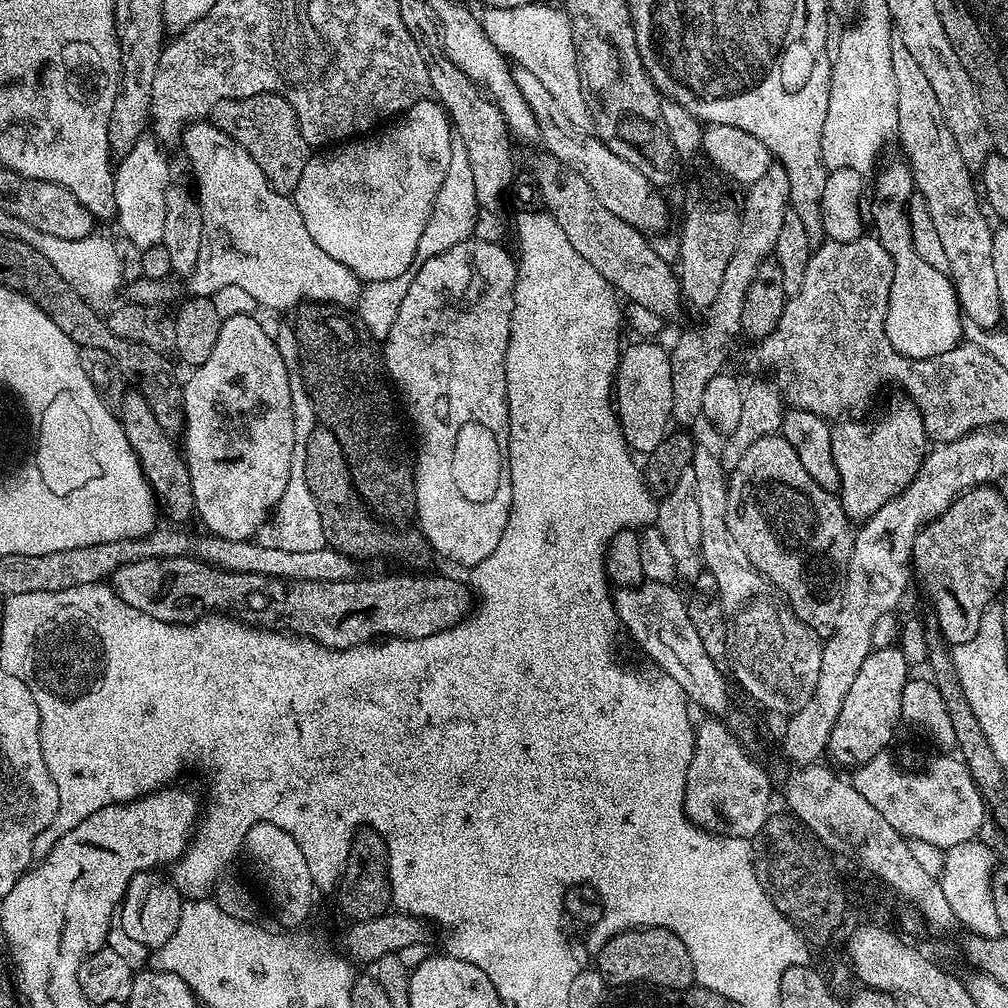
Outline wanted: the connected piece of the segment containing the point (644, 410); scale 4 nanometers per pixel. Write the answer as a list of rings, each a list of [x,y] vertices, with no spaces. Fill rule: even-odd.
[[[644,338],[639,342],[640,344],[632,344],[623,349],[620,354],[620,364],[616,367],[616,383],[614,385],[614,407],[616,409],[616,418],[620,422],[620,429],[624,435],[624,440],[628,443],[628,447],[632,449],[636,454],[647,454],[653,452],[661,442],[663,442],[665,436],[670,431],[670,425],[673,423],[672,411],[674,410],[674,382],[672,381],[672,358],[667,347],[663,348],[662,345],[656,344],[660,342],[653,342],[651,339]]]

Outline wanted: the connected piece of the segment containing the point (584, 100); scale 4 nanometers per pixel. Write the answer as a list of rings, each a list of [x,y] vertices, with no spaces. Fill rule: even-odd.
[[[531,3],[514,6],[510,10],[484,8],[484,33],[513,65],[530,70],[530,74],[534,74],[534,78],[538,78],[538,82],[542,82],[542,86],[554,94],[554,102],[558,102],[560,112],[566,114],[574,126],[587,129],[590,113],[588,98],[580,81],[580,58],[576,55],[574,30],[568,13],[556,8],[551,8],[548,4],[535,8]]]

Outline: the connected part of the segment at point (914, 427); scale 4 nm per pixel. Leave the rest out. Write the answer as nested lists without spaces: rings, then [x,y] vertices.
[[[900,394],[897,397],[897,400],[889,402],[888,409],[881,416],[876,416],[873,420],[844,418],[831,425],[830,448],[834,464],[838,466],[838,478],[840,479],[838,495],[849,521],[863,522],[869,516],[873,516],[882,506],[886,506],[886,502],[902,495],[918,474],[924,457],[930,451],[930,437],[922,422],[922,414],[907,396]]]

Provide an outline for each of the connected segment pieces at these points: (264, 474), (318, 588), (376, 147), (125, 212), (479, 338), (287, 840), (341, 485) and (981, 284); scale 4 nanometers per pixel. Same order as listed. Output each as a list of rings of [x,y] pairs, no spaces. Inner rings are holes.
[[[255,315],[226,316],[223,317],[218,330],[218,342],[206,362],[202,362],[200,368],[191,369],[192,380],[184,380],[184,430],[182,433],[182,455],[190,470],[190,482],[192,493],[196,503],[195,515],[205,524],[207,531],[213,536],[221,536],[227,540],[250,540],[257,535],[257,527],[272,515],[280,492],[286,490],[288,481],[288,465],[290,453],[294,450],[294,410],[288,402],[288,375],[286,374],[286,362],[278,354],[271,335],[264,333],[264,328],[256,324]]]
[[[176,556],[175,558],[146,558],[138,562],[130,562],[122,566],[110,577],[110,587],[126,606],[134,606],[134,610],[142,610],[142,614],[150,614],[150,618],[158,618],[167,624],[193,624],[196,620],[203,620],[209,614],[235,614],[239,619],[262,628],[273,630],[283,630],[294,636],[304,636],[307,640],[318,642],[327,648],[353,648],[359,644],[367,644],[374,637],[374,634],[386,634],[389,638],[399,638],[401,640],[421,640],[430,638],[430,634],[438,634],[447,628],[453,628],[459,624],[465,616],[469,615],[474,608],[474,596],[470,591],[469,585],[463,579],[453,578],[451,575],[439,576],[435,580],[428,578],[421,579],[416,575],[398,574],[400,576],[376,576],[373,580],[281,580],[262,574],[250,574],[249,572],[225,572],[222,568],[217,568],[214,564],[205,564],[203,560],[195,559],[191,556]]]
[[[432,98],[419,100],[385,128],[385,132],[377,131],[313,155],[302,170],[294,193],[310,238],[364,282],[398,278],[413,267],[418,242],[432,217],[438,190],[446,182],[446,170],[450,170],[454,143],[454,125],[443,105]]]
[[[143,136],[121,157],[122,162],[117,163],[114,172],[117,221],[120,220],[123,237],[140,249],[162,242],[166,190],[172,183],[170,166],[162,151],[163,147],[153,137]]]
[[[475,238],[466,242],[458,242],[458,246],[450,246],[442,254],[430,258],[412,272],[410,290],[406,290],[406,298],[402,298],[402,306],[398,309],[398,318],[394,318],[394,326],[387,340],[382,344],[382,359],[385,373],[390,377],[406,399],[412,403],[412,416],[416,419],[416,428],[420,431],[420,453],[415,453],[416,470],[416,516],[424,519],[424,526],[433,544],[441,552],[453,556],[456,561],[482,562],[494,554],[498,546],[498,538],[502,538],[502,530],[506,530],[506,522],[512,509],[512,479],[508,469],[508,395],[506,394],[506,350],[510,338],[510,322],[512,321],[512,295],[516,285],[517,261],[513,253],[504,249],[503,243],[484,242]]]
[[[263,822],[255,824],[246,834],[243,851],[260,871],[260,880],[276,907],[276,916],[280,919],[279,927],[284,930],[296,930],[306,922],[310,894],[314,892],[310,883],[310,870],[313,865],[302,855],[298,842],[286,830]]]
[[[318,426],[306,442],[304,459],[306,486],[314,494],[318,506],[318,518],[322,520],[322,531],[327,547],[342,554],[359,558],[359,556],[391,556],[402,547],[396,540],[390,540],[374,530],[375,515],[366,507],[352,486],[352,475],[348,472],[348,459],[344,457],[338,438],[329,428]]]
[[[896,38],[890,50],[890,66],[894,66],[894,86],[898,86],[898,126],[896,136],[904,147],[903,159],[912,169],[915,191],[926,198],[926,210],[930,210],[930,218],[938,230],[938,238],[946,250],[948,259],[948,276],[956,287],[957,300],[963,315],[977,324],[977,329],[992,330],[1001,323],[1002,302],[998,292],[998,273],[994,270],[994,242],[992,241],[993,225],[988,225],[989,217],[982,207],[978,188],[972,185],[973,169],[966,166],[962,153],[958,150],[958,142],[954,142],[954,134],[950,134],[950,126],[946,126],[946,118],[942,118],[942,106],[934,95],[926,73],[918,66],[916,59],[906,50],[904,43]]]

